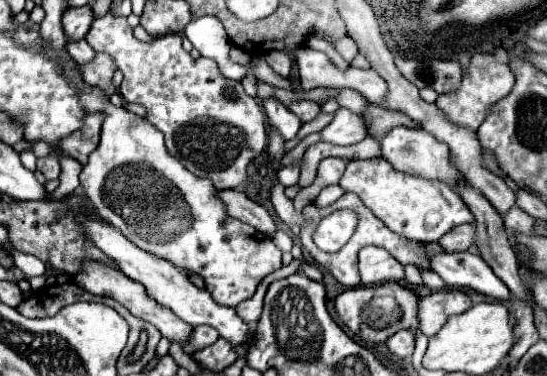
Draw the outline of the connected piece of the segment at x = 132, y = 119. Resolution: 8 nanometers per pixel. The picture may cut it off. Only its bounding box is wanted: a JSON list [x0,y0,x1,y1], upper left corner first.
[57,58,281,308]

